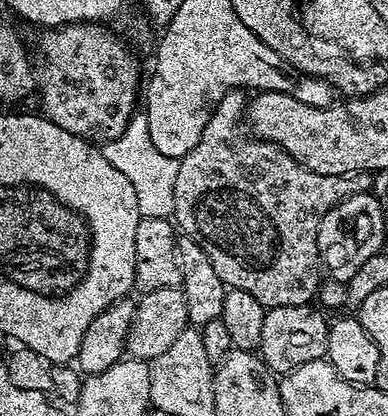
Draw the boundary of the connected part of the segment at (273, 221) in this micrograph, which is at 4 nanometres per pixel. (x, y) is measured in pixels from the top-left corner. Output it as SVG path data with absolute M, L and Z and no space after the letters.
M242 89L230 90L215 105L205 132L201 132L201 140L179 159L177 184L173 184L173 218L186 237L201 244L224 286L249 292L249 296L268 308L305 306L316 297L321 281L317 228L321 228L325 212L349 196L370 191L372 175L360 172L325 176L305 168L277 144L248 136L241 125L249 101L248 95L243 94L246 93Z

